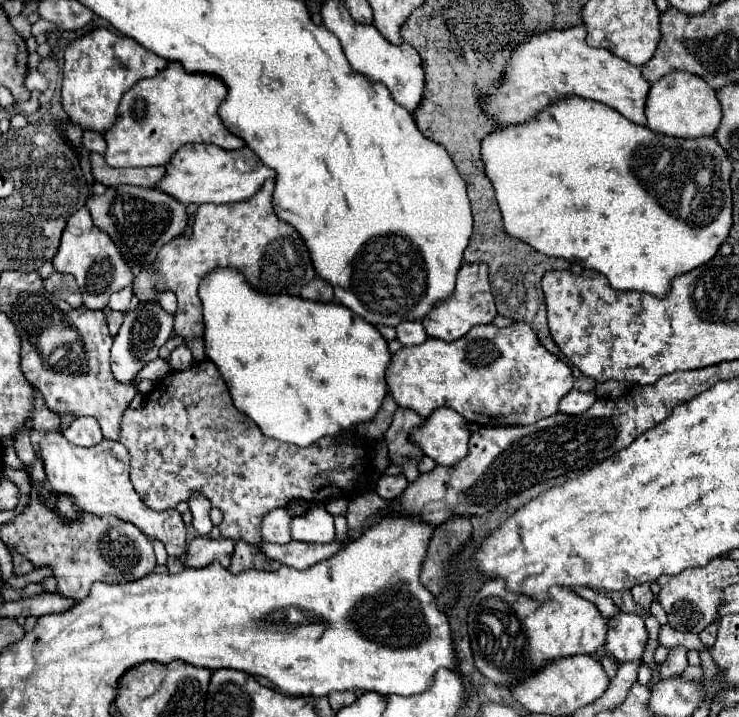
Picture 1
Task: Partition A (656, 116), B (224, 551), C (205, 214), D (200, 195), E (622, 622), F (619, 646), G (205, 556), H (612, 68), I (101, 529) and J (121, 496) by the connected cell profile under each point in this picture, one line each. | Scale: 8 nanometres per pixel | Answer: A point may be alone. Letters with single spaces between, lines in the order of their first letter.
A
B G
C
D
E F
H
I
J

